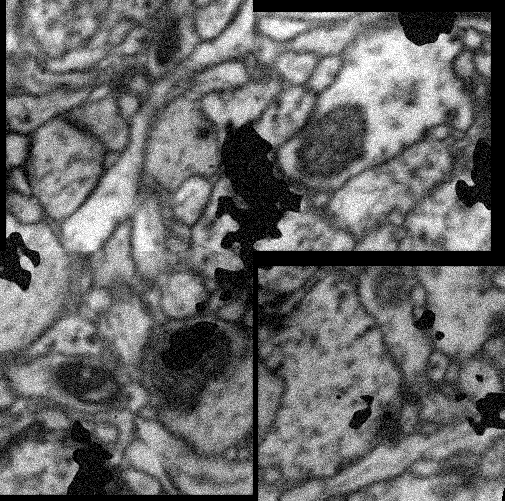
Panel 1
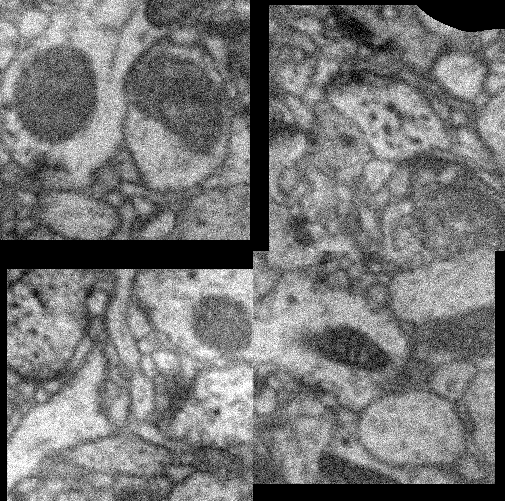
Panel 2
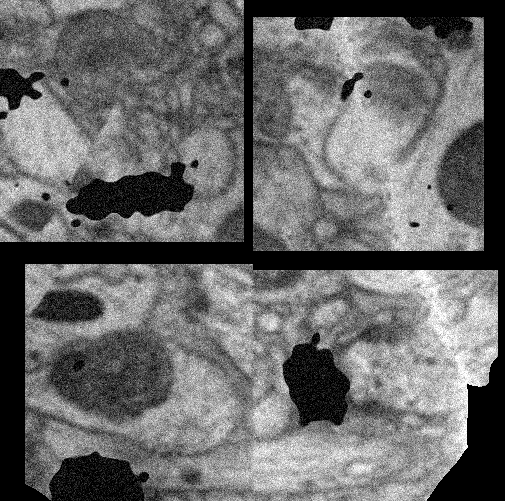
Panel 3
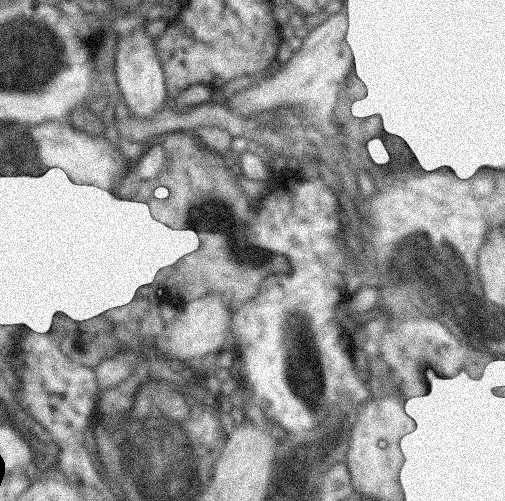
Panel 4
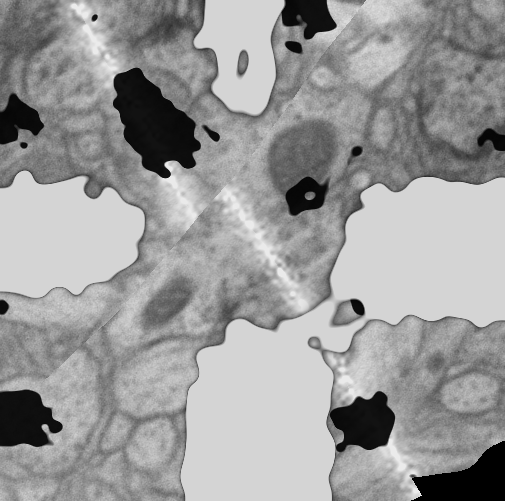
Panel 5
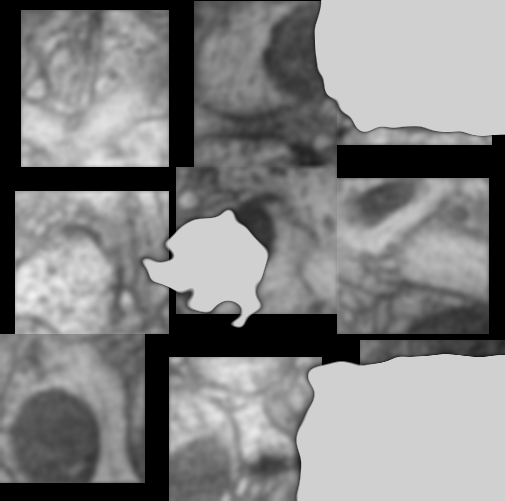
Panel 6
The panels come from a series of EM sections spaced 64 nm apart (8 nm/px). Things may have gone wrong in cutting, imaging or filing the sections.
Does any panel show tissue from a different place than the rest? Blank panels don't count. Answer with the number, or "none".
1

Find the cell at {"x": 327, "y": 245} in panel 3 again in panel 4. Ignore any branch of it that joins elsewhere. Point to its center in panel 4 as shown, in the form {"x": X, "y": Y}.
{"x": 141, "y": 80}

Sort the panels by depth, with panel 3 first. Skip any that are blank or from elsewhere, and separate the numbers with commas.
3, 5, 6, 2, 4

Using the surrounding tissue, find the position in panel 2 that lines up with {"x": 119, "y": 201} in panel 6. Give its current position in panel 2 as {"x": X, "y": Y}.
{"x": 89, "y": 404}

